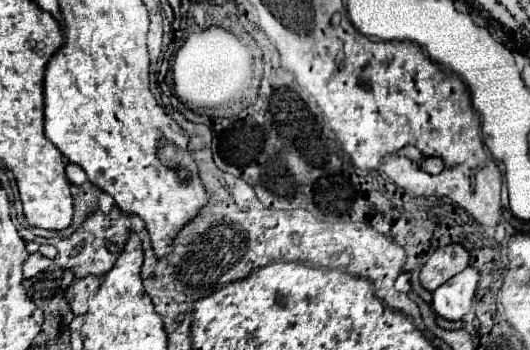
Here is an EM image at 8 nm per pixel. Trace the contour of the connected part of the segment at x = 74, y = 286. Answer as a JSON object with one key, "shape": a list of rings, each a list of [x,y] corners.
{"shape":[[[74,277],[74,281],[70,283],[70,287],[64,291],[64,299],[70,305],[74,315],[82,315],[88,311],[88,297],[92,291],[96,291],[100,287],[102,279],[100,277]]]}

